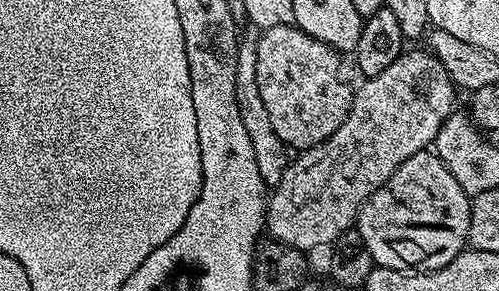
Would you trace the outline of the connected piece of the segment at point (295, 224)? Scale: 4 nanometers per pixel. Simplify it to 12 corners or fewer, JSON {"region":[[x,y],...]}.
{"region":[[425,48],[356,87],[272,187],[265,230],[332,247],[455,110]]}

